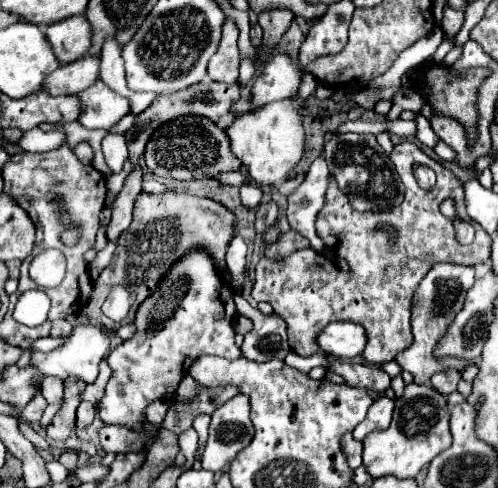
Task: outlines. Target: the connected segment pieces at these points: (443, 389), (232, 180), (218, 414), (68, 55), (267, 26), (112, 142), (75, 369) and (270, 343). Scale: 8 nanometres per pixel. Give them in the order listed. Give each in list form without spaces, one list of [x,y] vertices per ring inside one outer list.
[[[442,370],[442,372],[436,372],[430,382],[440,394],[450,394],[456,390],[460,378],[462,378],[462,374],[458,370]]]
[[[239,172],[219,173],[217,176],[214,177],[214,179],[224,185],[231,185],[236,187],[250,184],[250,179],[244,175],[241,175]]]
[[[234,396],[232,402],[216,408],[210,422],[208,442],[202,454],[202,468],[218,472],[226,468],[240,450],[254,438],[248,398]]]
[[[72,16],[48,26],[46,38],[62,64],[70,64],[88,54],[92,46],[92,28],[86,16]]]
[[[272,8],[258,14],[258,24],[264,30],[264,42],[272,42],[272,38],[282,38],[288,30],[290,20],[294,18],[292,10],[288,8]]]
[[[108,132],[102,140],[102,152],[106,158],[106,164],[114,170],[120,172],[124,160],[128,158],[128,146],[126,146],[126,134],[116,134]]]
[[[78,324],[78,326],[74,326],[72,336],[66,340],[66,344],[60,346],[60,348],[56,348],[50,354],[50,360],[48,360],[48,354],[34,352],[32,364],[38,366],[46,376],[56,376],[60,380],[78,378],[78,380],[84,380],[86,384],[90,384],[90,382],[96,380],[96,376],[98,376],[98,364],[108,354],[108,348],[110,348],[110,338],[106,336],[106,332],[100,326]]]
[[[240,294],[234,296],[238,314],[244,314],[254,322],[252,332],[246,334],[242,344],[242,358],[254,360],[254,362],[268,362],[272,358],[284,360],[290,352],[288,336],[286,336],[286,322],[272,314],[266,316],[258,308],[252,308]]]

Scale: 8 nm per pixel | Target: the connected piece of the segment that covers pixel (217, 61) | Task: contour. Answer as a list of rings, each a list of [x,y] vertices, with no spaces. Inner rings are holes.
[[[226,18],[224,30],[222,30],[222,40],[208,64],[208,76],[214,82],[224,82],[224,84],[238,84],[238,28],[234,20]]]

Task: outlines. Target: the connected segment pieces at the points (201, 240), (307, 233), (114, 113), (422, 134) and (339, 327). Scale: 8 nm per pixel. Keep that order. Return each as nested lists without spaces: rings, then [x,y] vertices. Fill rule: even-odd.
[[[140,192],[134,202],[134,220],[130,228],[124,230],[118,238],[112,266],[114,284],[126,284],[130,288],[136,288],[136,306],[140,306],[140,302],[150,296],[152,290],[158,286],[158,280],[168,272],[168,268],[196,246],[212,250],[216,268],[224,270],[224,254],[228,242],[236,232],[234,220],[236,216],[230,210],[208,198],[176,192],[160,196]]]
[[[316,158],[302,180],[302,184],[288,196],[288,222],[290,228],[310,240],[312,248],[318,252],[320,238],[316,236],[314,222],[318,212],[326,204],[326,190],[328,190],[328,166],[324,158]]]
[[[100,78],[94,86],[84,90],[84,94],[78,94],[78,98],[84,106],[78,122],[86,128],[110,130],[118,120],[130,114],[130,100],[112,94],[112,90],[108,90],[108,86],[100,82]]]
[[[418,114],[416,118],[414,118],[414,124],[416,124],[416,138],[422,142],[422,144],[426,144],[426,146],[436,146],[436,142],[440,140],[440,138],[436,138],[436,132],[432,130],[432,126],[430,126],[430,122],[422,116],[422,114]]]
[[[330,322],[318,336],[316,344],[334,358],[354,358],[362,354],[366,342],[364,328],[350,322]]]

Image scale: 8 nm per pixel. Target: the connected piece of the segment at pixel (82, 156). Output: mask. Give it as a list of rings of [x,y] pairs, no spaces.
[[[80,142],[74,146],[74,154],[82,164],[92,164],[92,146],[88,142]]]

